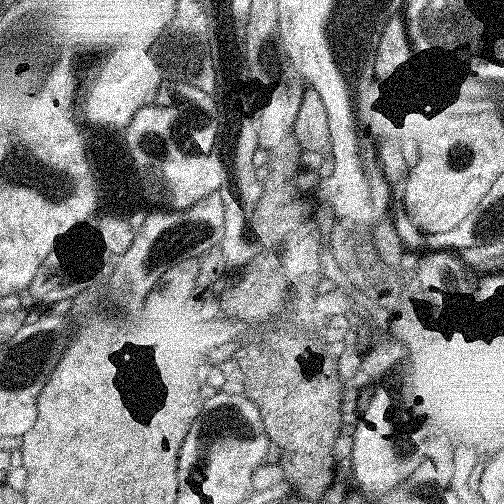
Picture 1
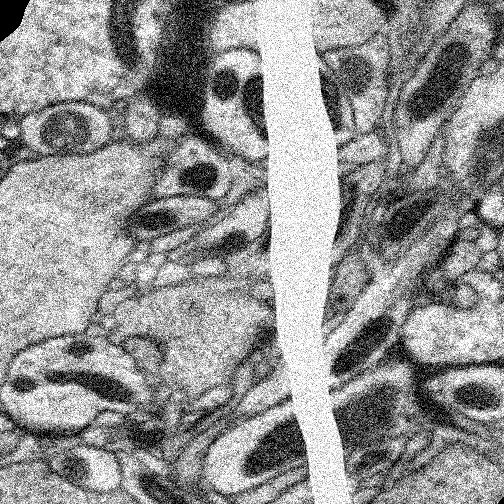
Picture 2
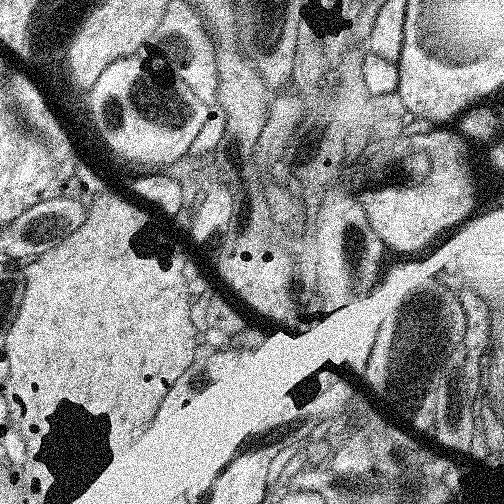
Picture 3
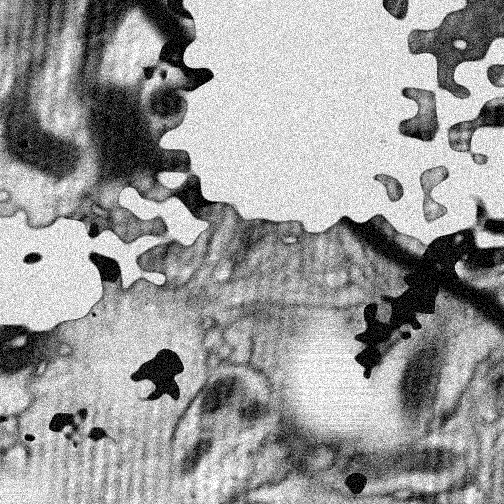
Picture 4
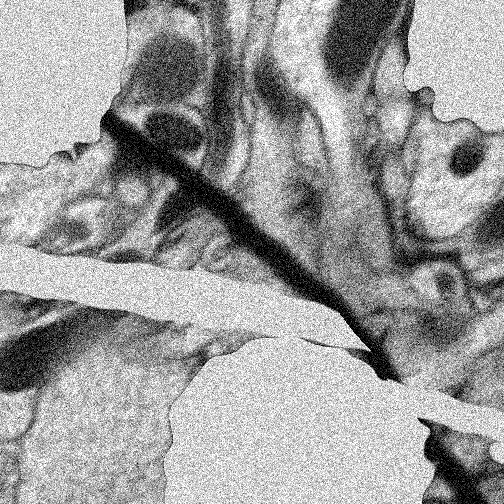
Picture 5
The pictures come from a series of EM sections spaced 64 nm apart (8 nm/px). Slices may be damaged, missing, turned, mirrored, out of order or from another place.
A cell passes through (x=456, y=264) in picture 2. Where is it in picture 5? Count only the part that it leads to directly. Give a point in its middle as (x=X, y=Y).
(x=395, y=183)

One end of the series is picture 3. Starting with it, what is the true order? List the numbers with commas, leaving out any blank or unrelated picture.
3, 2, 4, 1, 5

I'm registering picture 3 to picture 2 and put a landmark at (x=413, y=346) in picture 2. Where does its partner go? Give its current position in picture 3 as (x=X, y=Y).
(x=404, y=245)

